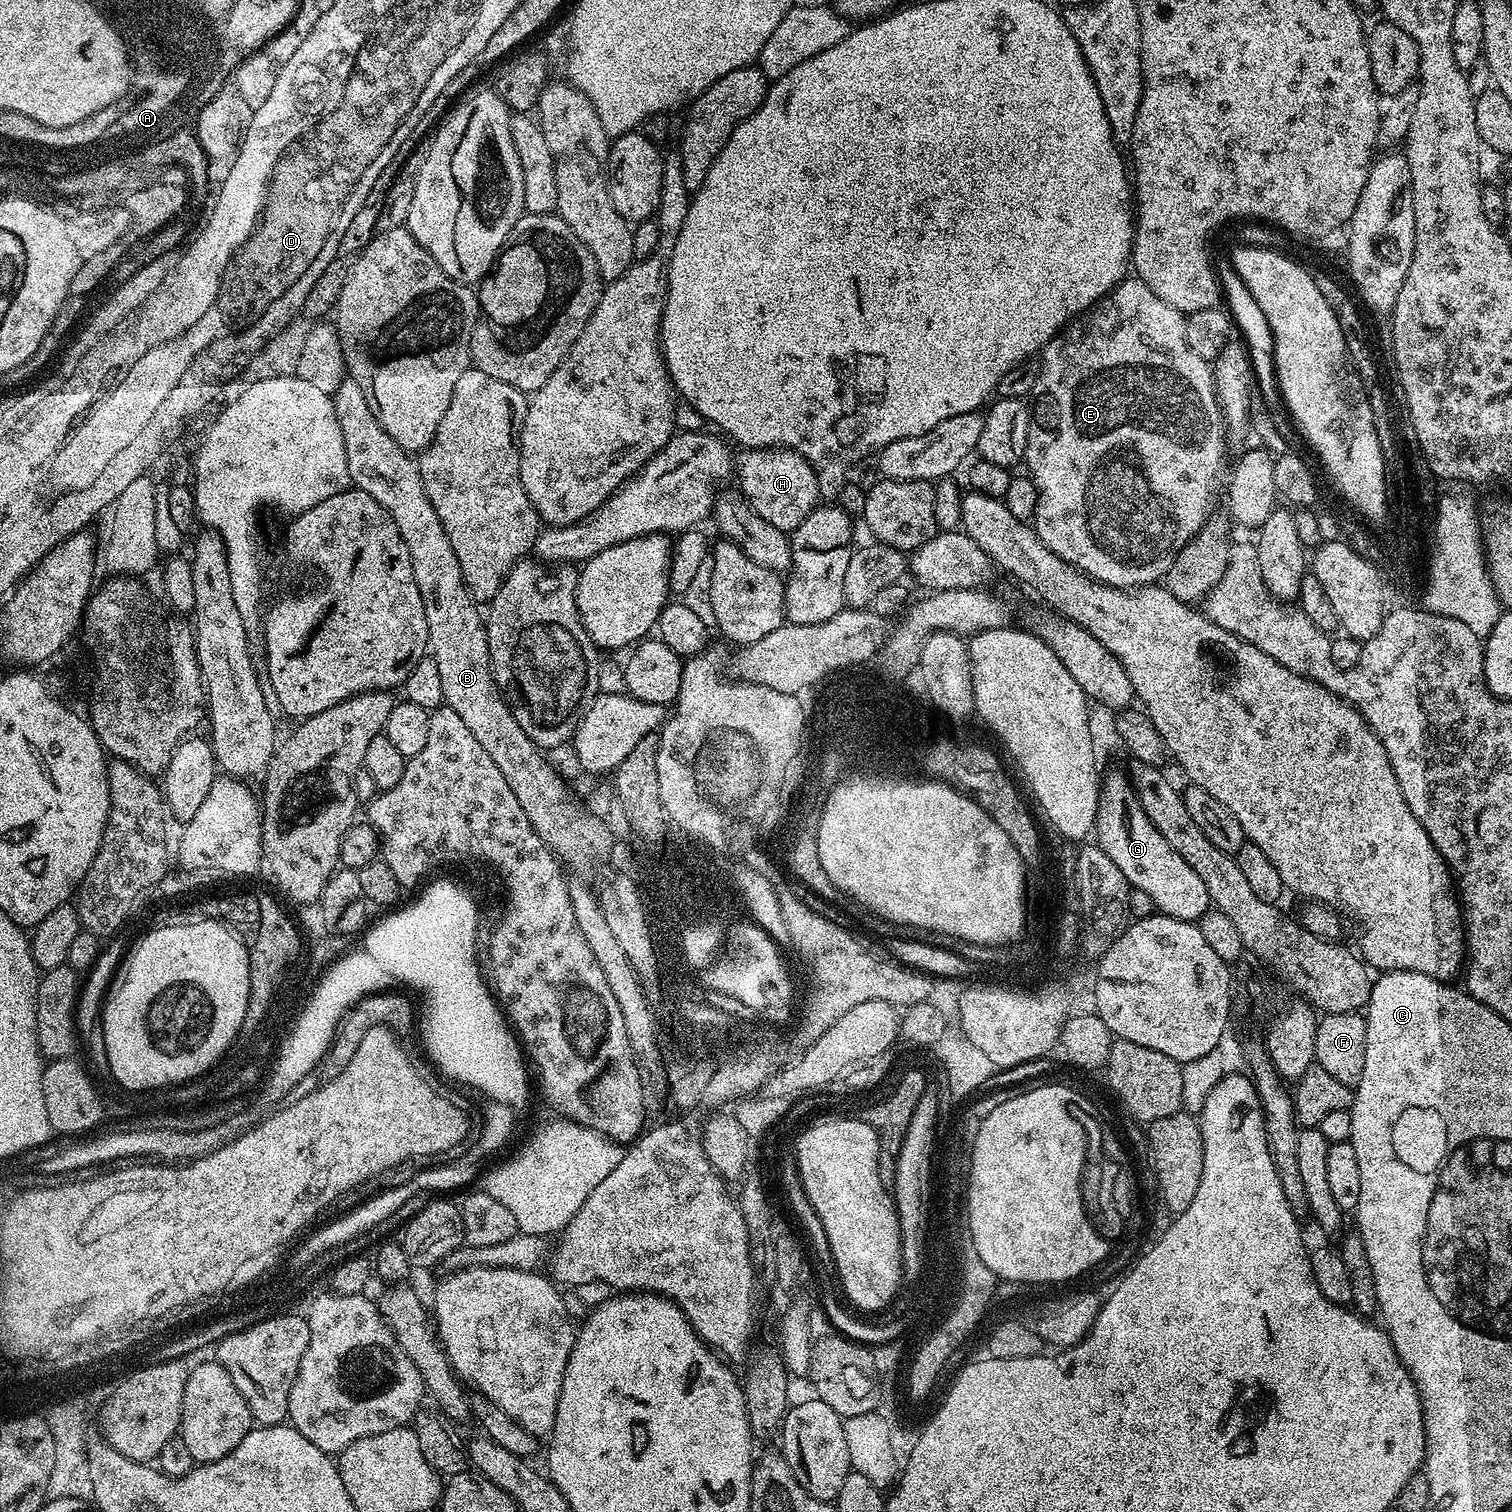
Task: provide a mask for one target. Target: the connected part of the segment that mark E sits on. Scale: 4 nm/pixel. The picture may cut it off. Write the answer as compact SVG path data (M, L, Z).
M1125 278L1121 280L1103 300L1100 300L1094 305L1094 310L1073 320L1071 324L1061 330L1042 350L1044 362L1042 361L1039 365L1039 376L1034 391L1036 405L1033 403L1030 408L1032 421L1030 422L1028 441L1026 442L1023 459L1023 463L1025 465L1028 464L1028 469L1026 469L1027 475L1030 477L1032 483L1035 484L1038 493L1034 513L1034 527L1038 538L1051 552L1058 554L1058 558L1062 558L1067 564L1073 564L1076 569L1084 572L1085 575L1089 576L1090 579L1096 581L1098 584L1108 584L1111 588L1126 588L1131 590L1133 588L1152 586L1157 582L1163 581L1168 575L1174 558L1196 537L1198 530L1204 525L1204 521L1208 519L1210 513L1213 511L1212 495L1216 492L1216 483L1220 480L1220 467L1224 464L1224 436L1226 437L1226 429L1224 427L1224 419L1220 413L1220 403L1216 397L1216 387L1212 381L1213 365L1209 363L1209 361L1200 358L1191 346L1187 344L1186 326L1185 313L1178 311L1177 308L1170 306L1166 302L1162 302L1162 298L1158 298L1158 294L1154 294L1154 290L1150 290L1150 286L1146 286L1146 282L1142 282L1138 278Z

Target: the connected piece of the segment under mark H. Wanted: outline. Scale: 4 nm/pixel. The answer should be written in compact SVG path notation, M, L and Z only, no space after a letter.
M750 448L739 454L738 488L743 498L770 525L787 534L795 532L797 526L817 507L821 499L819 496L822 496L814 465L793 448Z

